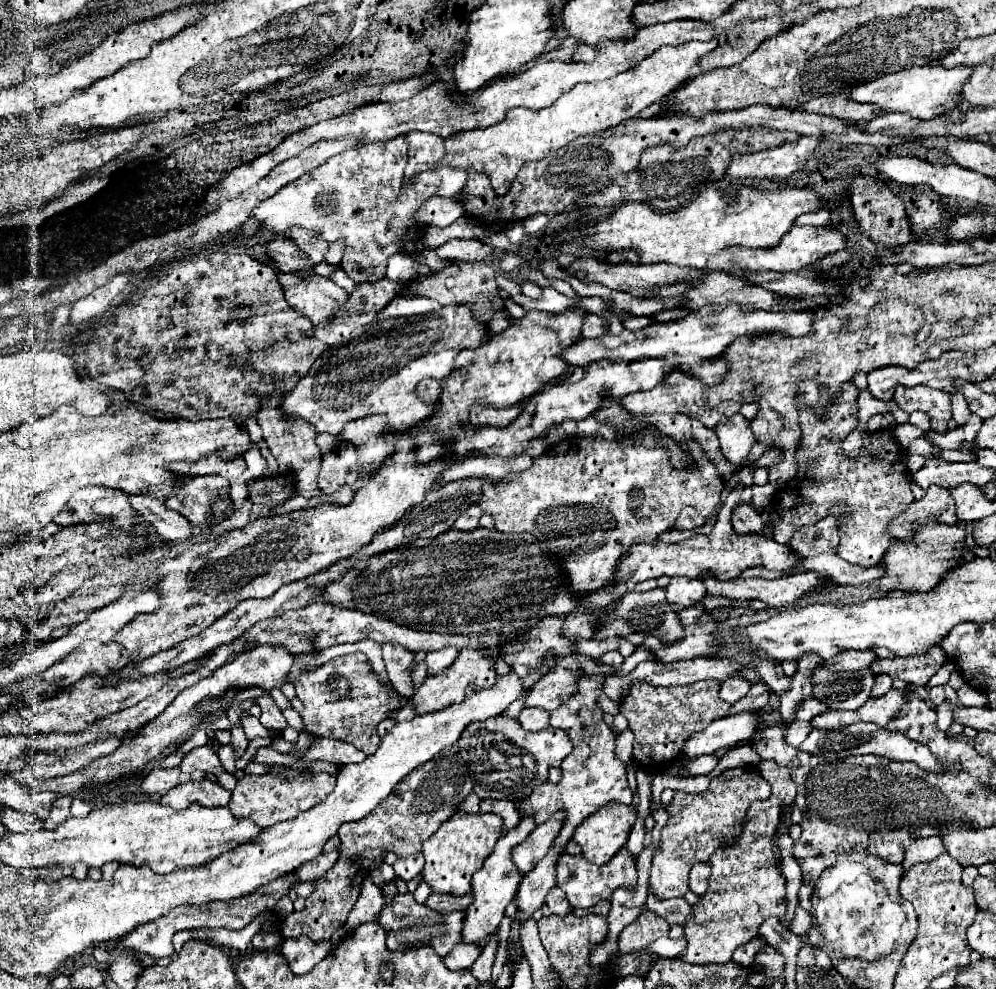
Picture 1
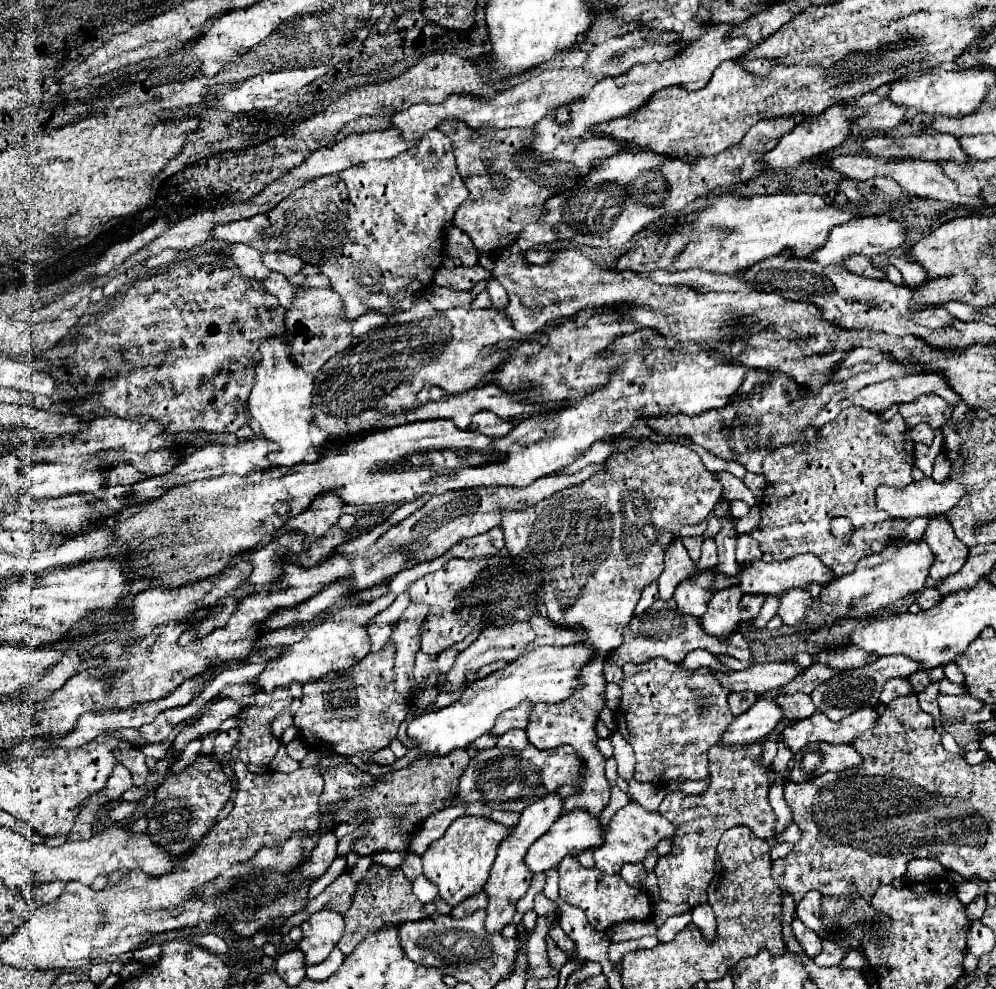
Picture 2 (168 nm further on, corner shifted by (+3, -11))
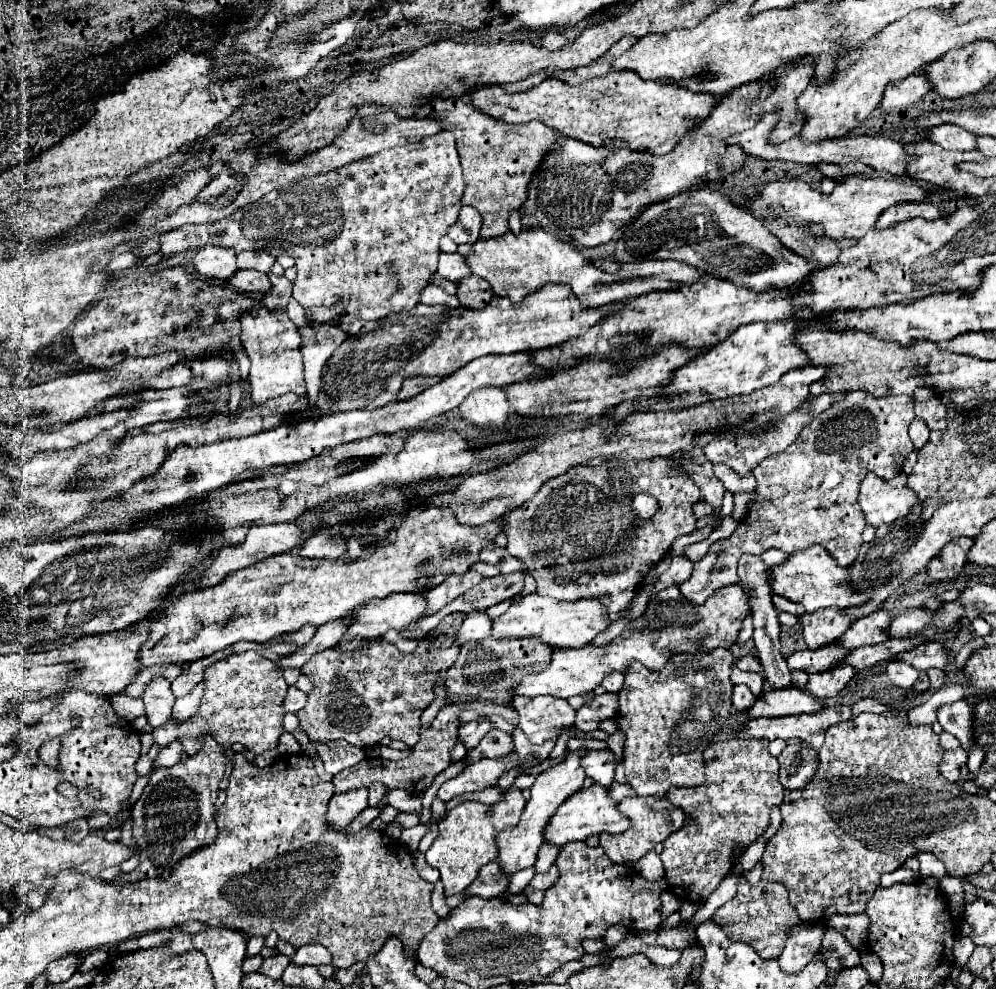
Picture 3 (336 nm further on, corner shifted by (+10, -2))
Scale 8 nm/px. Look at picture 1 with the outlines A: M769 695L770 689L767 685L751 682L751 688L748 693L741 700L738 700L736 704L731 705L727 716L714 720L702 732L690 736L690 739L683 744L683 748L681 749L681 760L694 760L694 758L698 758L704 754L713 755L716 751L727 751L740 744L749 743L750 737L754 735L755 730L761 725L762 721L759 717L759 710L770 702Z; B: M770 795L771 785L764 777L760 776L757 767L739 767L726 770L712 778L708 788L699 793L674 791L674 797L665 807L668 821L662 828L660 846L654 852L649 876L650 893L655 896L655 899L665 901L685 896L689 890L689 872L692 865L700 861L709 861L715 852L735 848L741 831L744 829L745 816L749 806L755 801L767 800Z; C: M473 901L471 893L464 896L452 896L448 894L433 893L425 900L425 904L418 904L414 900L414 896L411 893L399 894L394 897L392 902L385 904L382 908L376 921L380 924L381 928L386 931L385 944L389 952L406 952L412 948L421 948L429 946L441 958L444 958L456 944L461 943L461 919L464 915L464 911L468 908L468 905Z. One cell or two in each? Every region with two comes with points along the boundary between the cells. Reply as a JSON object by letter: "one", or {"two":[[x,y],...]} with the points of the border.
{"A":{"two":[[758,711],[746,710],[734,715],[727,715]]},"B":"one","C":{"two":[[424,905],[445,914],[454,910],[463,911]]}}

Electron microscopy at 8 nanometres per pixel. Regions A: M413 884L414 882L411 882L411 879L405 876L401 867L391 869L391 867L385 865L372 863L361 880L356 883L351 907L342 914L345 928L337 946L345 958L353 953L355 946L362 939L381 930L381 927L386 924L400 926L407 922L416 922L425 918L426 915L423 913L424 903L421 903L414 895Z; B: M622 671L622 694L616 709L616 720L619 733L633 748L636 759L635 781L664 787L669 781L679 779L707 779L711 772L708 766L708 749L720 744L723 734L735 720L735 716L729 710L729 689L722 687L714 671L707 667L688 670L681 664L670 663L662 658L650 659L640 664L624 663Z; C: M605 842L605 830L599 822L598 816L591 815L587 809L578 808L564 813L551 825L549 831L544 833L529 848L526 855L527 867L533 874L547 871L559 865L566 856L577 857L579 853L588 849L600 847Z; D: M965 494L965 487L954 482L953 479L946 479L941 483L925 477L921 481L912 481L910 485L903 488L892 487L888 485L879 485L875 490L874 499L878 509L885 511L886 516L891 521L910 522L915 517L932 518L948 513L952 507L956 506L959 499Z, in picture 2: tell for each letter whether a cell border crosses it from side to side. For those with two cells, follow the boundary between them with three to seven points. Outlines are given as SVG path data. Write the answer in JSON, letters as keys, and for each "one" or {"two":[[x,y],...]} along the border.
{"A":"one","B":"one","C":"one","D":"one"}

